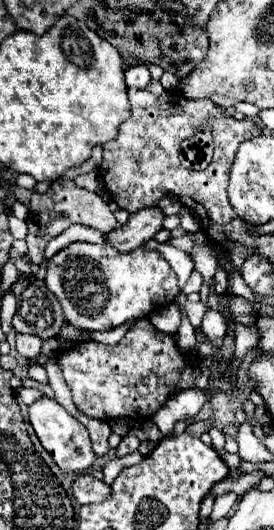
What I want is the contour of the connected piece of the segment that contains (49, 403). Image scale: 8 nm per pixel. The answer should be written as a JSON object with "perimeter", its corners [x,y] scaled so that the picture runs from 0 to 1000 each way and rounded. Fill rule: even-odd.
{"perimeter":[[[150,751],[128,762],[106,766],[106,796],[150,834],[150,842],[186,857],[186,864],[201,868],[201,875],[237,891],[237,894],[310,894],[318,883],[332,883],[332,875],[354,868],[354,860],[332,853],[332,830],[318,819],[318,808],[266,789],[215,758],[186,755],[186,751]]]}

